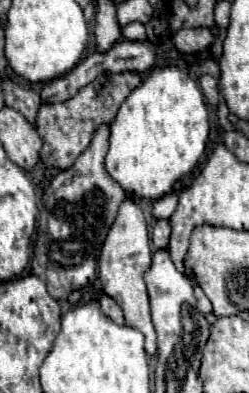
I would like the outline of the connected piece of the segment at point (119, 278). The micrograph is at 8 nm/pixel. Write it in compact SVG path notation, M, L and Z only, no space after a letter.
M125 199L119 207L117 219L113 227L107 233L107 239L103 243L101 255L99 255L99 279L103 283L105 295L109 295L123 311L125 323L145 335L145 353L151 359L157 359L157 335L155 327L151 323L151 313L149 313L149 297L147 297L147 287L143 281L143 273L151 265L151 243L147 235L147 223L143 217L143 211L139 209L133 199Z

